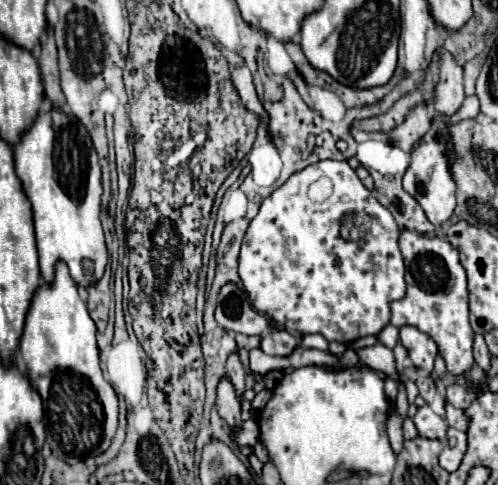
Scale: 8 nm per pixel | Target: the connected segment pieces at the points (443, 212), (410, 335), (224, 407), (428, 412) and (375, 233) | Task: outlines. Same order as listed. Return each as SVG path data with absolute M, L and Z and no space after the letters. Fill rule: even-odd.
M428 138L428 140L418 142L418 146L412 152L412 164L406 170L404 180L402 180L404 190L418 200L418 204L422 206L422 210L426 212L428 220L434 226L444 224L452 216L454 206L456 206L456 198L454 198L456 184L454 184L454 180L450 176L448 158L446 158L446 152L450 148L452 148L452 144L446 138Z
M402 326L400 328L400 342L406 346L408 356L412 358L416 368L424 368L424 370L432 372L438 348L436 348L436 342L428 334L424 334L412 326Z
M222 378L218 384L218 400L216 400L218 414L228 422L234 432L240 432L242 418L240 418L240 398L234 394L232 384L228 378Z
M428 404L422 406L422 408L418 408L418 412L414 416L414 424L416 424L420 436L424 436L424 438L442 440L446 436L446 430L448 430L444 418L438 416Z
M320 160L316 164L306 166L304 170L292 174L288 178L288 182L284 182L278 190L274 190L260 206L260 212L256 214L256 218L250 222L246 236L242 240L242 250L240 250L240 266L238 266L238 274L242 278L242 284L250 296L252 306L270 316L276 324L284 326L284 328L294 328L300 334L322 334L328 342L354 342L360 336L368 336L368 334L378 334L388 322L390 322L390 302L400 300L406 292L406 280L404 280L404 262L402 262L402 254L398 250L398 236L400 236L400 228L392 216L392 212L388 212L388 208L384 208L374 196L372 192L360 182L360 178L356 176L356 172L348 166L346 160ZM320 180L328 180L330 182L330 194L326 198L320 198L320 194L316 194L316 182Z

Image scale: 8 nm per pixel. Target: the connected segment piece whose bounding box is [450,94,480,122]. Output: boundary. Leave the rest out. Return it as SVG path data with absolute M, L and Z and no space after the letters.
M474 94L474 96L468 96L464 100L462 108L450 118L450 122L458 122L458 120L464 120L464 118L474 118L474 116L478 116L478 112L480 112L480 102L476 100L476 94Z

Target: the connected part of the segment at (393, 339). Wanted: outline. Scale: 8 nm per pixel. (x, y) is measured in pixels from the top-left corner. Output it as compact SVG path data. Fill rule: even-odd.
M388 324L388 326L378 334L378 342L384 344L384 346L388 346L388 348L394 348L396 342L398 342L398 328L392 326L392 324Z

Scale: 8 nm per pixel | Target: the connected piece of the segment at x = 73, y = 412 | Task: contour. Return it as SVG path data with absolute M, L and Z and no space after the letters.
M64 262L56 264L54 280L42 284L32 296L26 314L20 354L26 374L44 402L44 424L56 454L66 462L84 456L102 454L118 426L118 398L114 388L104 380L96 344L96 324L90 318L86 302L78 294Z

